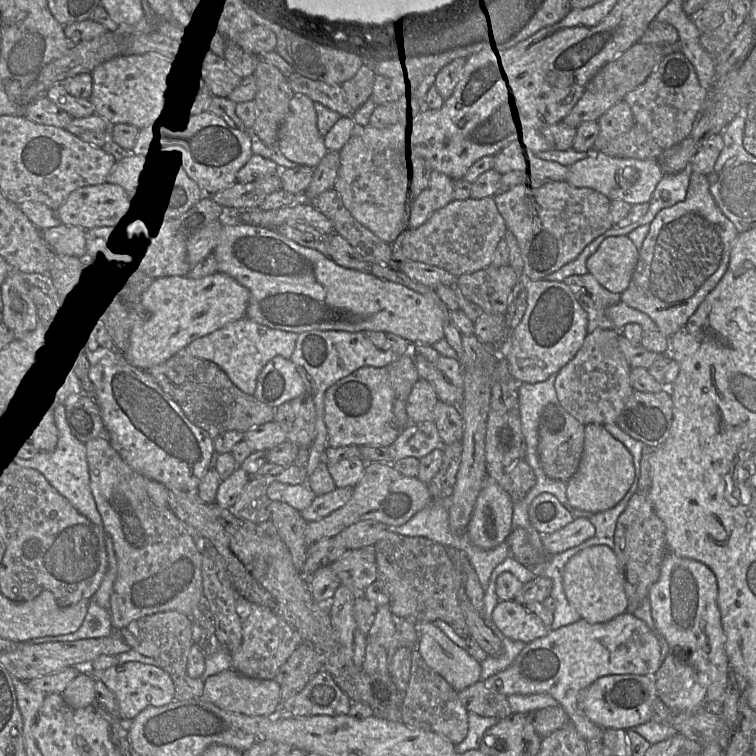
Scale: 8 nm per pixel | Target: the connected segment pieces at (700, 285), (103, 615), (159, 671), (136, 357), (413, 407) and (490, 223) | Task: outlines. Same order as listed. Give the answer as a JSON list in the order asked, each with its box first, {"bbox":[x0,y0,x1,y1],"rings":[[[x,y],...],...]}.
[{"bbox":[620,172,739,338],"rings":[[[691,172],[685,200],[659,211],[649,226],[631,281],[621,294],[620,302],[647,314],[656,324],[658,331],[670,338],[687,323],[689,317],[725,274],[732,245],[739,233],[717,206],[707,177],[695,172]]]},{"bbox":[24,601,113,645],"rings":[[[90,601],[85,619],[77,631],[60,636],[34,638],[24,643],[36,645],[47,642],[72,642],[87,638],[107,637],[113,631],[110,611],[100,607],[95,601]]]},{"bbox":[89,662,175,724],"rings":[[[126,662],[106,670],[91,670],[89,674],[102,681],[115,695],[119,706],[119,717],[126,724],[149,706],[160,707],[175,698],[175,687],[170,675],[161,667],[141,662]]]},{"bbox":[125,271,249,370],"rings":[[[216,271],[202,278],[167,276],[156,278],[140,294],[149,317],[133,325],[125,360],[141,370],[161,364],[192,342],[246,315],[249,290],[231,276]]]},{"bbox":[406,379,439,423],"rings":[[[424,379],[413,386],[407,401],[406,413],[411,423],[434,421],[434,408],[439,398],[434,387]]]},{"bbox":[383,197,507,277],"rings":[[[470,197],[464,200],[454,199],[450,203],[448,203],[446,206],[436,211],[430,217],[430,219],[426,223],[424,223],[422,226],[415,227],[411,230],[404,231],[402,233],[399,233],[398,235],[392,236],[389,239],[383,239],[383,240],[388,242],[388,248],[390,249],[392,255],[394,255],[398,259],[410,259],[413,261],[418,261],[418,262],[422,262],[422,263],[429,264],[432,266],[436,266],[436,267],[439,267],[441,269],[448,271],[449,273],[451,273],[452,275],[456,277],[459,277],[463,274],[474,273],[474,272],[483,270],[489,267],[490,265],[492,265],[492,258],[493,258],[494,252],[497,248],[498,243],[502,239],[504,239],[506,232],[507,232],[507,227],[505,224],[505,221],[502,215],[498,211],[493,197],[485,197],[481,199],[474,199]]]}]

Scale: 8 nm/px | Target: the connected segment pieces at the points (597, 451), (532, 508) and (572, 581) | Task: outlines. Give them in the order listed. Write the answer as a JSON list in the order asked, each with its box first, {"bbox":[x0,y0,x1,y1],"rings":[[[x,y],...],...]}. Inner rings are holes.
[{"bbox":[566,424,634,513],"rings":[[[600,424],[584,426],[584,447],[578,468],[568,480],[566,497],[569,504],[591,513],[608,510],[626,495],[634,479],[633,457],[628,449]]]},{"bbox":[528,493,573,536],"rings":[[[550,493],[536,496],[528,507],[530,523],[541,536],[554,533],[571,523],[573,515]]]},{"bbox":[562,545,628,624],"rings":[[[595,545],[571,557],[562,572],[564,593],[580,617],[591,624],[604,623],[628,611],[617,557],[612,548]]]}]

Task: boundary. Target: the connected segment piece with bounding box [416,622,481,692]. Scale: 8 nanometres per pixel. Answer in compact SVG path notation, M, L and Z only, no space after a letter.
M433 622L417 623L417 651L425 663L457 692L480 679L481 666Z

